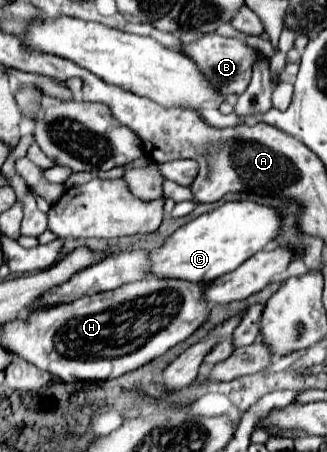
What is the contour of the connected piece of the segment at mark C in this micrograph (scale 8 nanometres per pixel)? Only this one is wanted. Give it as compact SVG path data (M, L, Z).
M226 202L220 208L198 216L178 228L164 240L162 246L148 252L148 272L160 280L188 280L196 284L212 282L214 278L236 270L246 258L258 250L272 246L280 226L280 212L256 202Z

